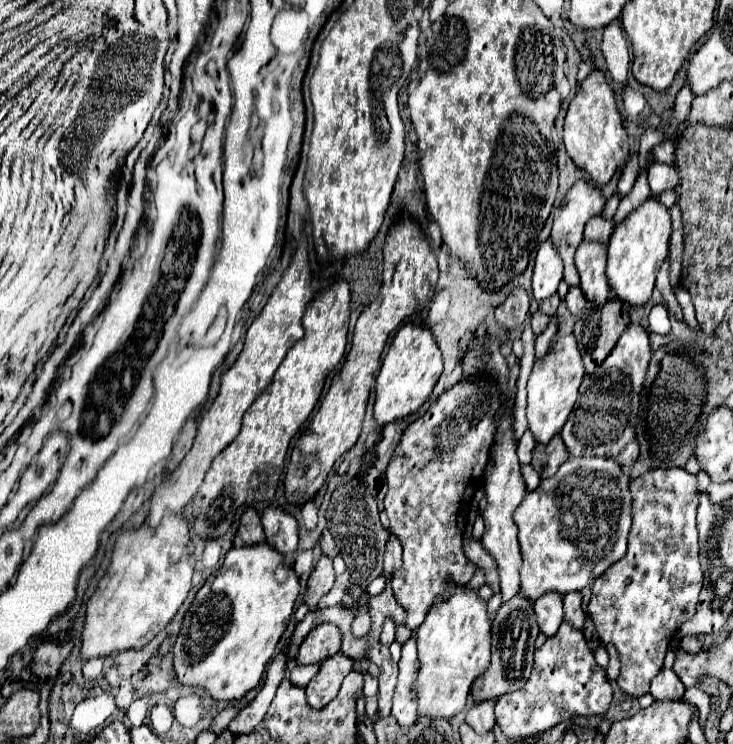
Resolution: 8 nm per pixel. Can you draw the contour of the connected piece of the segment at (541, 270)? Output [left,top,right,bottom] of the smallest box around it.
[531,242,563,300]

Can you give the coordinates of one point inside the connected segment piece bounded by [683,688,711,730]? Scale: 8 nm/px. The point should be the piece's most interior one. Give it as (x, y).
(695, 696)

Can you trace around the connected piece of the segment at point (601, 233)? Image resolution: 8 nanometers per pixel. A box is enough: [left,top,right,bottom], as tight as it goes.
[585,216,613,244]

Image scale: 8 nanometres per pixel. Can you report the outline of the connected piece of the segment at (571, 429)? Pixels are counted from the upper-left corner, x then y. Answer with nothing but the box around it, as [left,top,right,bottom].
[561,324,653,468]

